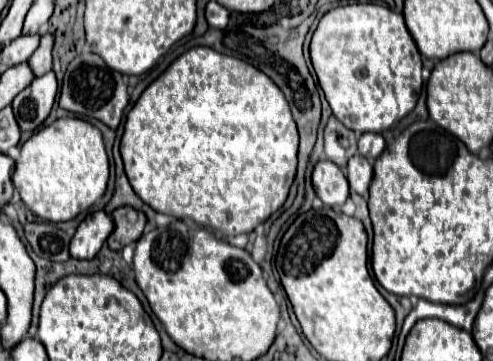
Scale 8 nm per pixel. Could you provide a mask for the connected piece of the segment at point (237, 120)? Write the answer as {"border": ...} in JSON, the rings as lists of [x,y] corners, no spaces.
{"border":[[[196,46],[188,52],[184,52],[180,58],[176,58],[168,66],[168,70],[164,74],[160,74],[142,92],[142,96],[138,98],[134,108],[128,112],[124,136],[122,136],[122,144],[120,144],[120,154],[124,160],[124,168],[126,168],[126,176],[130,180],[130,186],[156,212],[164,212],[164,214],[176,216],[180,220],[192,218],[194,222],[208,226],[208,228],[214,228],[214,230],[220,230],[226,236],[236,236],[236,234],[244,234],[244,232],[250,234],[258,224],[268,220],[288,198],[290,186],[292,186],[294,176],[296,176],[296,166],[298,166],[298,128],[296,128],[294,116],[290,114],[290,106],[288,106],[282,90],[264,72],[260,72],[258,68],[254,68],[250,64],[244,64],[238,58],[224,56],[224,54],[210,50],[206,46]]]}

